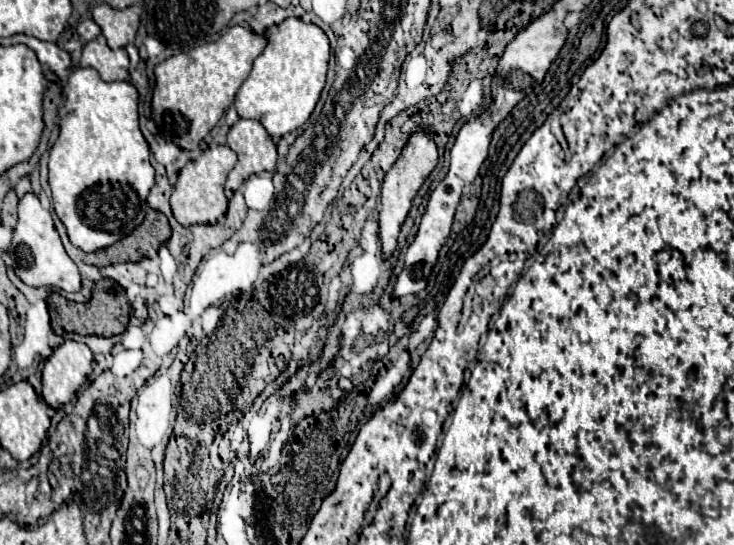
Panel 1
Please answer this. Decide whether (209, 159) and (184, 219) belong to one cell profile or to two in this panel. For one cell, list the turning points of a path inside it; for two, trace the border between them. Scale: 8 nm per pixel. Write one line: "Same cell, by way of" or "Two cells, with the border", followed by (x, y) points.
Same cell, by way of (195, 186)

